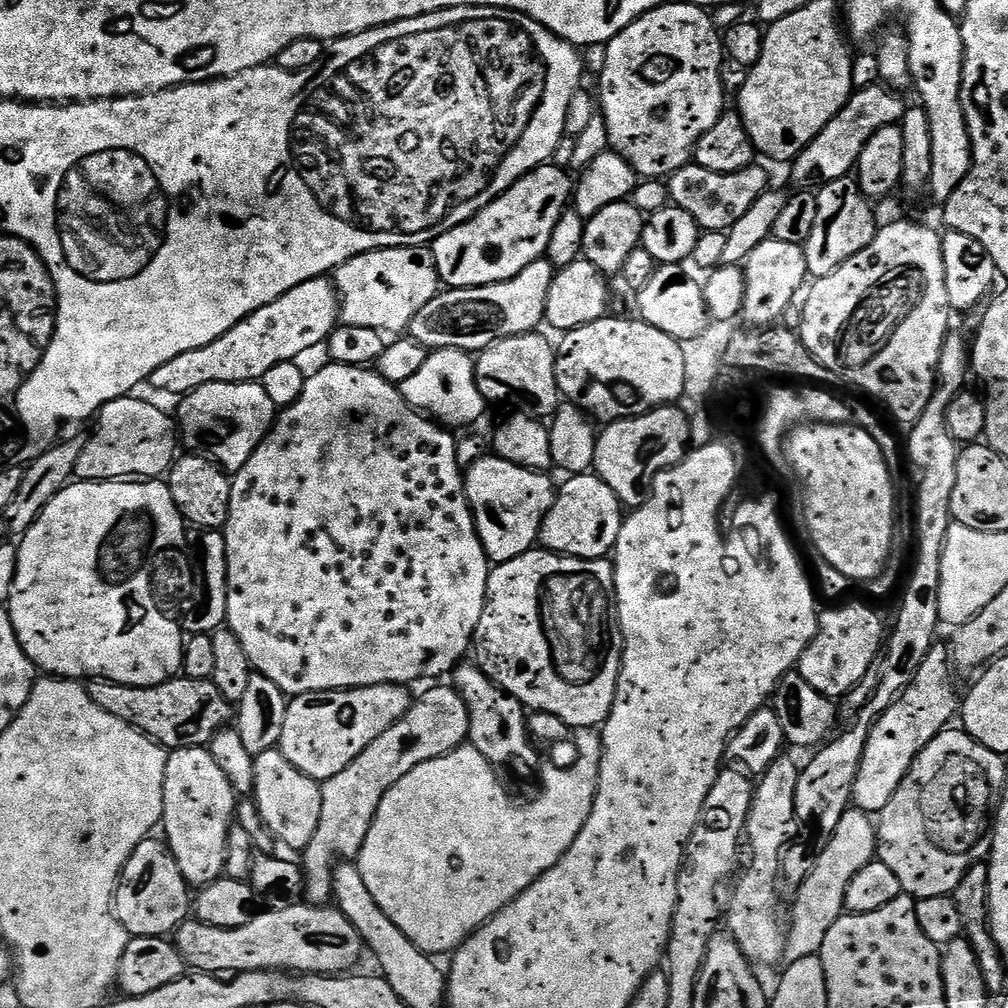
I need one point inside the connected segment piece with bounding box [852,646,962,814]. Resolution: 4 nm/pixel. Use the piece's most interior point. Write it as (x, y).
(929, 705)

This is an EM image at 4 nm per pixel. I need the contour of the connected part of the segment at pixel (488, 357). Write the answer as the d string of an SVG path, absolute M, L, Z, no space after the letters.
M539 331L535 332L523 332L522 334L518 334L517 336L511 336L510 338L502 338L498 342L494 342L491 344L489 348L484 349L483 352L479 353L475 357L476 361L476 381L478 382L478 390L482 390L482 394L484 395L485 401L492 402L492 400L497 400L498 403L504 404L507 400L513 400L516 404L521 404L523 411L525 413L531 414L537 418L552 418L557 408L562 403L562 397L560 394L560 387L558 386L558 378L556 377L556 348L554 347L553 341L552 344L547 340L546 337L540 336L541 333Z

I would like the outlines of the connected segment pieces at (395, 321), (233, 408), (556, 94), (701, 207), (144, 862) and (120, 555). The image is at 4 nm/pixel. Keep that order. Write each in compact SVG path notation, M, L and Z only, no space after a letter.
M425 246L422 248L383 248L377 252L364 252L361 256L350 258L341 268L337 268L334 273L334 283L336 291L340 293L340 318L343 323L349 326L366 327L381 334L389 334L388 332L396 332L392 334L400 334L408 329L410 322L414 318L414 314L418 314L418 310L422 310L422 306L426 306L426 302L430 302L435 298L437 292L441 291L442 281L436 263L432 257L431 247Z
M213 382L198 390L188 393L179 401L180 420L178 416L178 436L189 453L203 454L209 460L215 460L225 472L235 474L246 466L246 462L254 454L256 447L268 437L268 432L276 422L278 409L270 402L270 394L266 394L263 383L227 384Z
M528 16L528 32L532 32L532 40L540 44L540 52L544 52L544 60L548 60L548 68L552 68L552 76L548 76L548 92L544 92L544 104L540 104L540 112L536 112L536 120L532 120L532 128L528 128L528 136L520 140L520 148L504 160L504 168L496 172L496 180L492 180L492 188L488 188L488 196L480 196L480 200L472 200L472 204L464 204L464 208L456 208L448 220L444 220L444 229L448 232L448 224L453 224L455 228L466 223L470 218L474 218L487 204L496 200L503 192L510 190L516 180L521 180L528 172L533 172L542 164L549 163L553 159L560 140L565 139L564 126L566 120L566 110L570 108L570 98L581 91L580 79L584 76L584 64L580 61L580 56L575 47L567 44L561 36L556 36L549 28L543 28L537 20Z
M694 162L682 165L673 176L667 177L668 199L675 207L686 210L696 225L706 232L727 232L758 202L763 192L769 191L768 172L754 162L750 167L738 170L734 174L718 174L706 170Z
M146 839L130 854L116 885L114 911L116 921L128 931L129 937L168 938L189 919L190 885L182 878L182 870L178 870L178 862L163 839Z
M133 478L131 480L81 480L69 482L38 514L34 526L26 530L18 540L18 570L14 574L14 590L6 601L8 617L14 626L14 634L22 650L41 673L52 678L63 678L84 682L87 680L109 680L126 686L158 686L162 682L179 677L184 667L184 645L186 632L183 627L172 628L168 620L160 620L160 612L152 608L148 600L148 576L144 576L144 540L189 540L183 514L174 506L167 483L160 478Z

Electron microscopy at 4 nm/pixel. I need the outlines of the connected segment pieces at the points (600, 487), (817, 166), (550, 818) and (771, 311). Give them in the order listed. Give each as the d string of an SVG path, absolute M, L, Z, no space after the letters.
M595 474L569 475L568 481L559 485L554 506L546 514L540 527L539 547L545 552L556 552L559 556L577 556L580 560L603 560L615 549L620 525L624 523L625 513L620 500Z
M884 86L853 91L848 105L821 130L818 138L814 138L814 142L810 142L791 165L792 180L800 184L796 186L812 186L808 185L812 183L823 186L835 180L845 179L855 169L862 150L866 150L866 142L874 138L876 131L879 128L899 125L906 107L904 99L903 95Z
M580 730L575 736L580 757L569 768L546 769L540 784L540 797L529 804L519 804L504 789L507 788L505 781L497 776L490 762L464 746L442 758L414 766L406 778L398 778L398 782L386 790L374 814L370 834L366 834L366 842L362 842L358 867L374 902L378 902L386 918L390 918L418 950L433 958L439 957L439 952L455 952L470 934L494 918L498 910L514 902L518 894L542 878L542 874L570 850L594 806L602 747L599 731Z
M770 238L766 242L762 242L762 246L758 246L758 250L749 254L742 267L748 281L744 295L742 320L745 320L748 323L745 325L748 326L775 325L779 321L776 319L791 306L792 299L796 295L798 295L797 297L801 295L802 289L809 279L804 249L794 242L778 242Z

